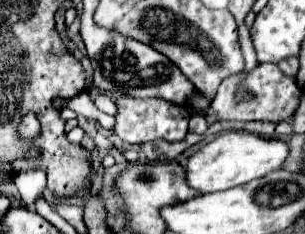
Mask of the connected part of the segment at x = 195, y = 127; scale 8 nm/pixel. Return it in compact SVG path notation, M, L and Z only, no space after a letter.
M193 115L191 119L189 119L189 131L191 133L197 133L197 135L203 135L205 131L207 131L207 121L205 121L205 117L203 115Z

